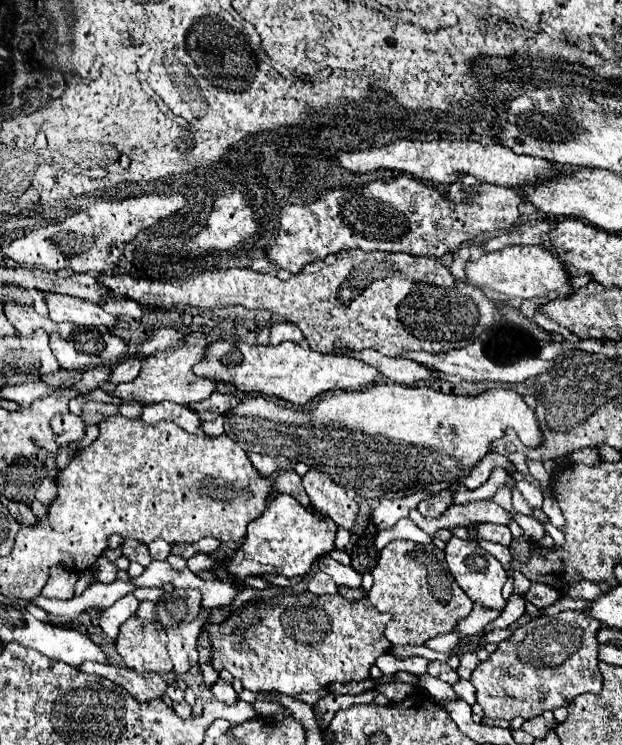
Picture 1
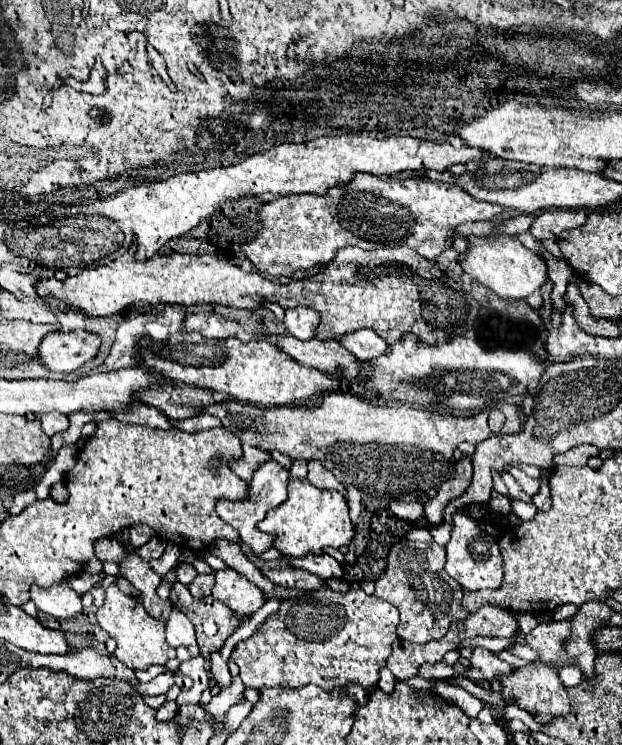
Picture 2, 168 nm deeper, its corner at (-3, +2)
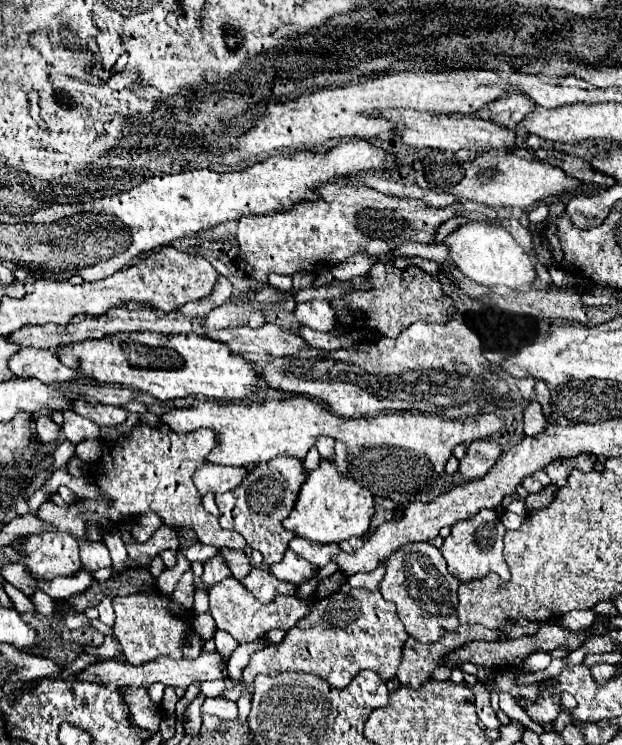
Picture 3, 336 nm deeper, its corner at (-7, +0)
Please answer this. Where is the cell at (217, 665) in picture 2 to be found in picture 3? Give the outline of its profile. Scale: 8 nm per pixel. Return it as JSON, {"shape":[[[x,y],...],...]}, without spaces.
{"shape":[[[216,630],[214,640],[216,640],[216,650],[224,656],[224,660],[228,660],[230,654],[234,652],[234,648],[238,646],[236,640],[232,640],[232,636],[228,636],[228,632],[224,632],[224,630]]]}

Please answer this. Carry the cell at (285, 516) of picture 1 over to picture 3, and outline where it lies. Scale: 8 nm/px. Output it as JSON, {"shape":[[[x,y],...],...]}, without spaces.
{"shape":[[[322,460],[316,470],[312,470],[300,488],[298,502],[290,516],[284,520],[284,528],[296,532],[296,536],[328,544],[342,542],[354,536],[364,536],[370,528],[370,518],[374,514],[372,492],[356,482],[354,478],[342,474],[334,460]]]}

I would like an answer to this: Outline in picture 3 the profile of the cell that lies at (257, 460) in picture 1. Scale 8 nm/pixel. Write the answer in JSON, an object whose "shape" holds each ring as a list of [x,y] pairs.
{"shape":[[[204,464],[194,472],[192,482],[196,484],[196,490],[200,496],[208,492],[228,492],[236,488],[248,472],[244,468],[234,468],[234,466],[214,466],[214,464]]]}

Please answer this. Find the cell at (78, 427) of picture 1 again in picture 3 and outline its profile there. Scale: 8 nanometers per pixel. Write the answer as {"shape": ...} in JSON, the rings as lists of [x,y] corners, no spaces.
{"shape":[[[38,414],[38,416],[34,416],[34,422],[36,422],[36,430],[38,430],[38,436],[40,436],[40,442],[48,444],[48,442],[54,442],[58,438],[60,426],[56,426],[50,416]]]}

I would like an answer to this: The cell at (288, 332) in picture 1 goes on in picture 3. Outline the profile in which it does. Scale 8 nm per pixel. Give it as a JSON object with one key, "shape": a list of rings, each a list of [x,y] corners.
{"shape":[[[314,300],[314,302],[298,304],[296,318],[302,326],[308,326],[320,332],[330,332],[336,322],[336,312],[326,300]]]}

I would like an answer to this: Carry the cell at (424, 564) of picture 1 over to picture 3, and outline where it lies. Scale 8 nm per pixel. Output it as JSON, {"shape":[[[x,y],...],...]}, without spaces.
{"shape":[[[416,542],[402,546],[390,556],[386,564],[386,576],[380,582],[380,592],[386,600],[398,606],[398,616],[414,640],[436,642],[460,624],[456,616],[458,586],[460,582],[446,570],[442,552],[430,542]]]}

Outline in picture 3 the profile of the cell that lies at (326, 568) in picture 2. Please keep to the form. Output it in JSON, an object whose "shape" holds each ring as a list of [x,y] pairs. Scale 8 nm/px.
{"shape":[[[286,550],[282,562],[278,564],[272,564],[270,566],[270,572],[278,578],[278,580],[284,580],[284,582],[290,582],[290,584],[302,584],[304,580],[310,578],[312,574],[312,564],[308,560],[304,560],[302,556],[298,556],[296,552],[292,550]]]}

